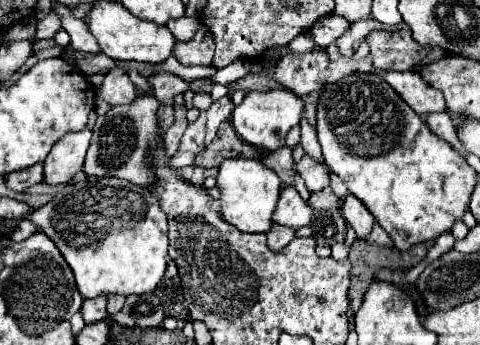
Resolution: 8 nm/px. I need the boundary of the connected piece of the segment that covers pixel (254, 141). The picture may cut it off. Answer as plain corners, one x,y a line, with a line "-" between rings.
291,90
249,92
245,100
233,110
231,122
241,140
265,152
275,152
285,146
285,136
293,126
299,124
301,114
303,114
303,100
295,96

